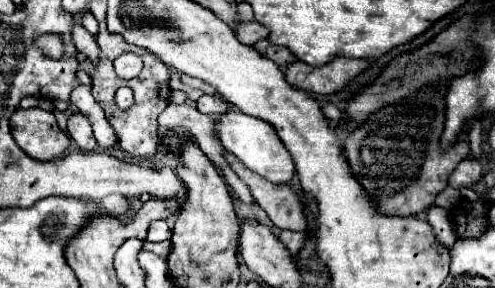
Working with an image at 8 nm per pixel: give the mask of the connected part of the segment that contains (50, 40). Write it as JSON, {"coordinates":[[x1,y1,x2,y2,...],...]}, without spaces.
{"coordinates":[[43,34,41,38,37,38,37,46,55,60,63,54,63,40,59,34]]}

